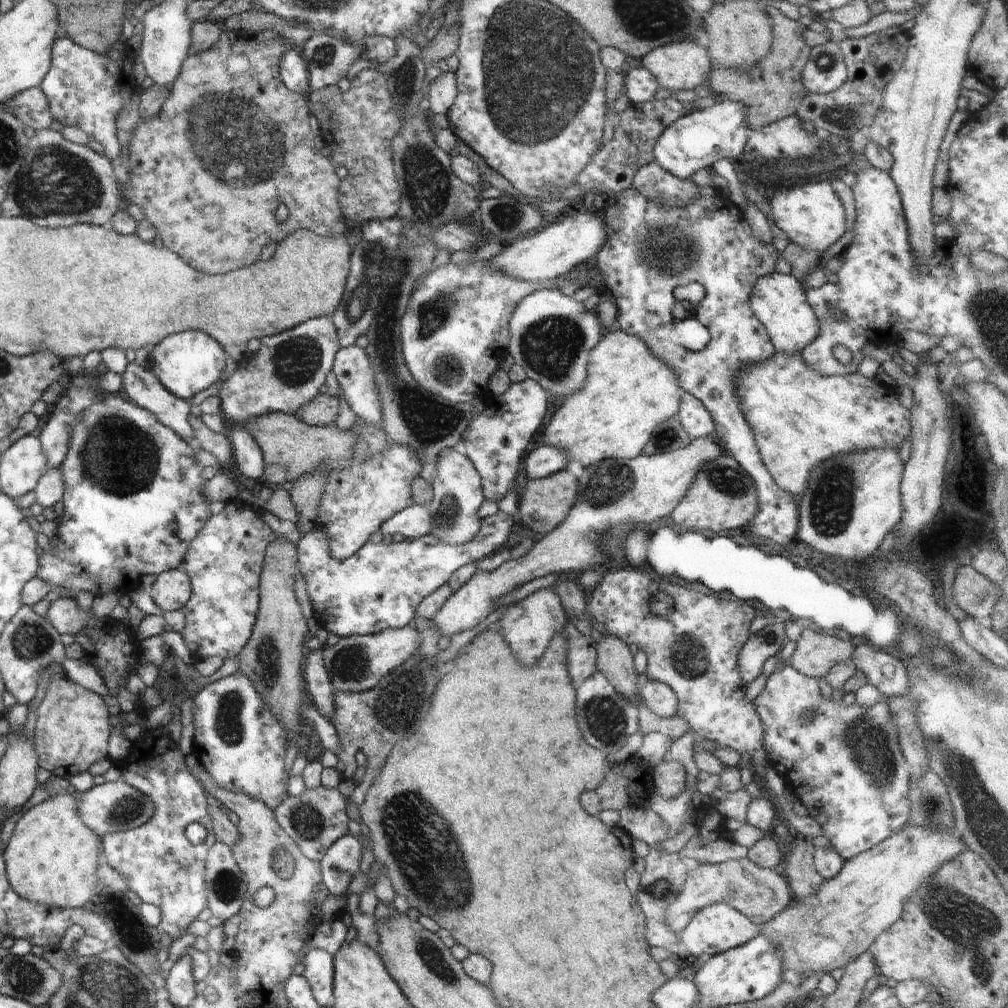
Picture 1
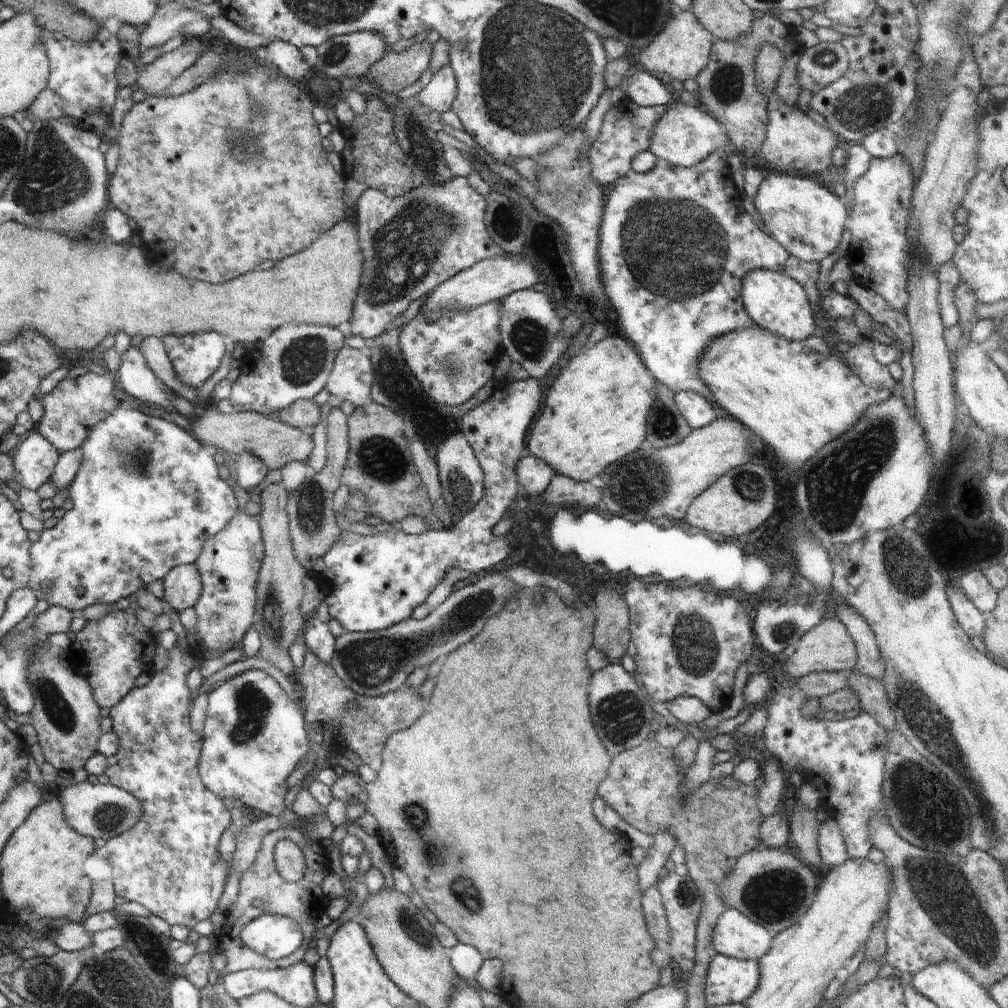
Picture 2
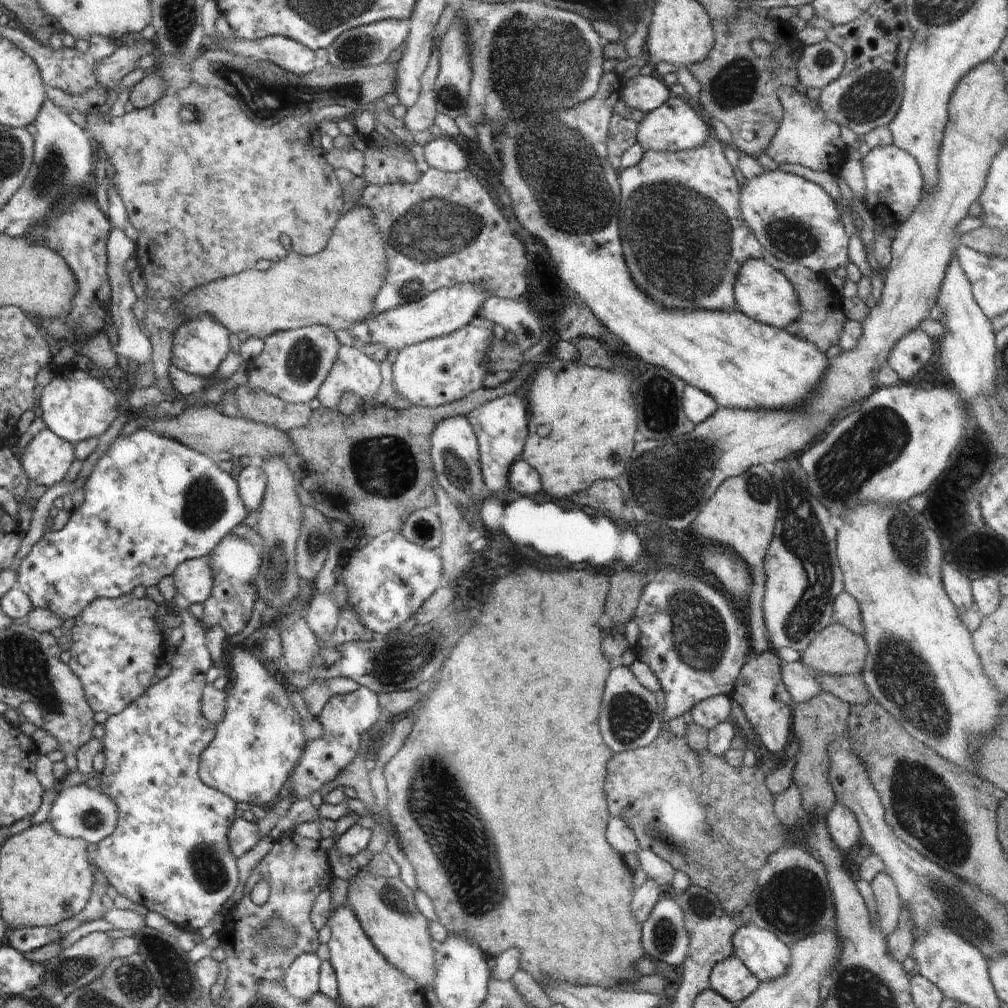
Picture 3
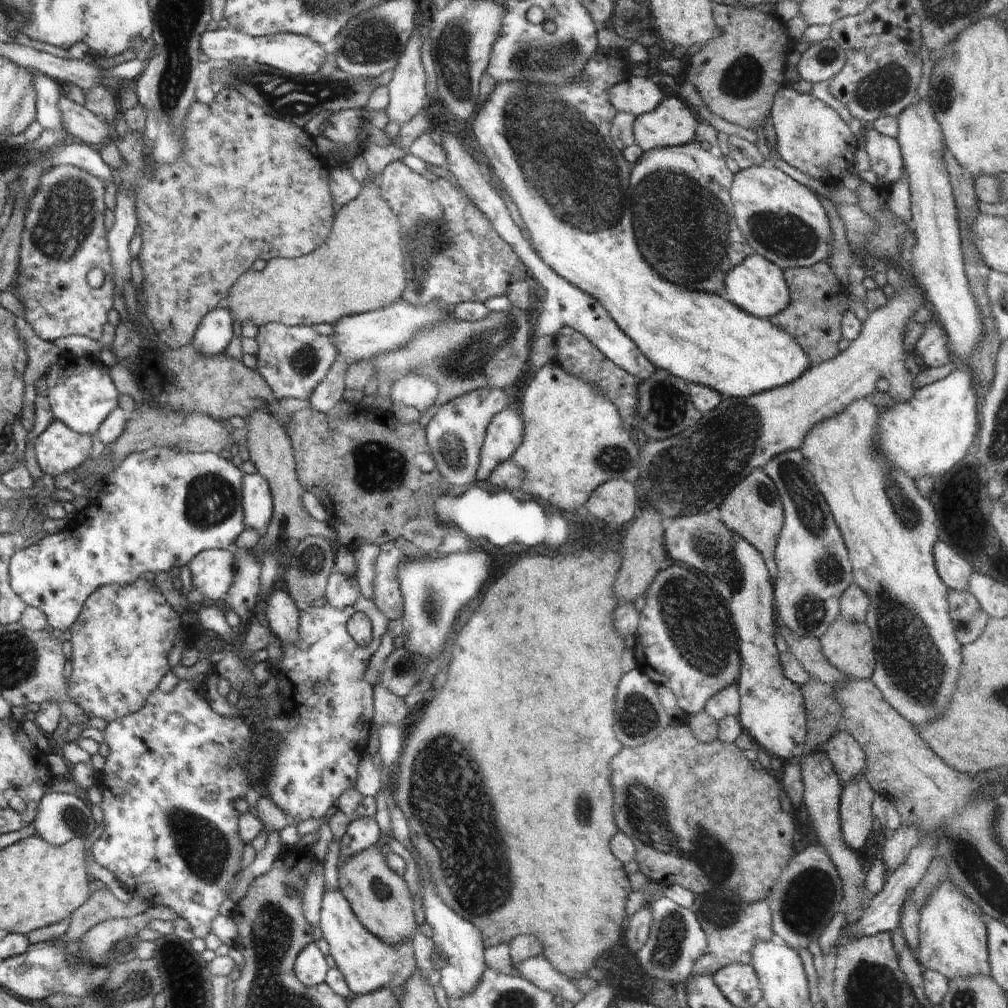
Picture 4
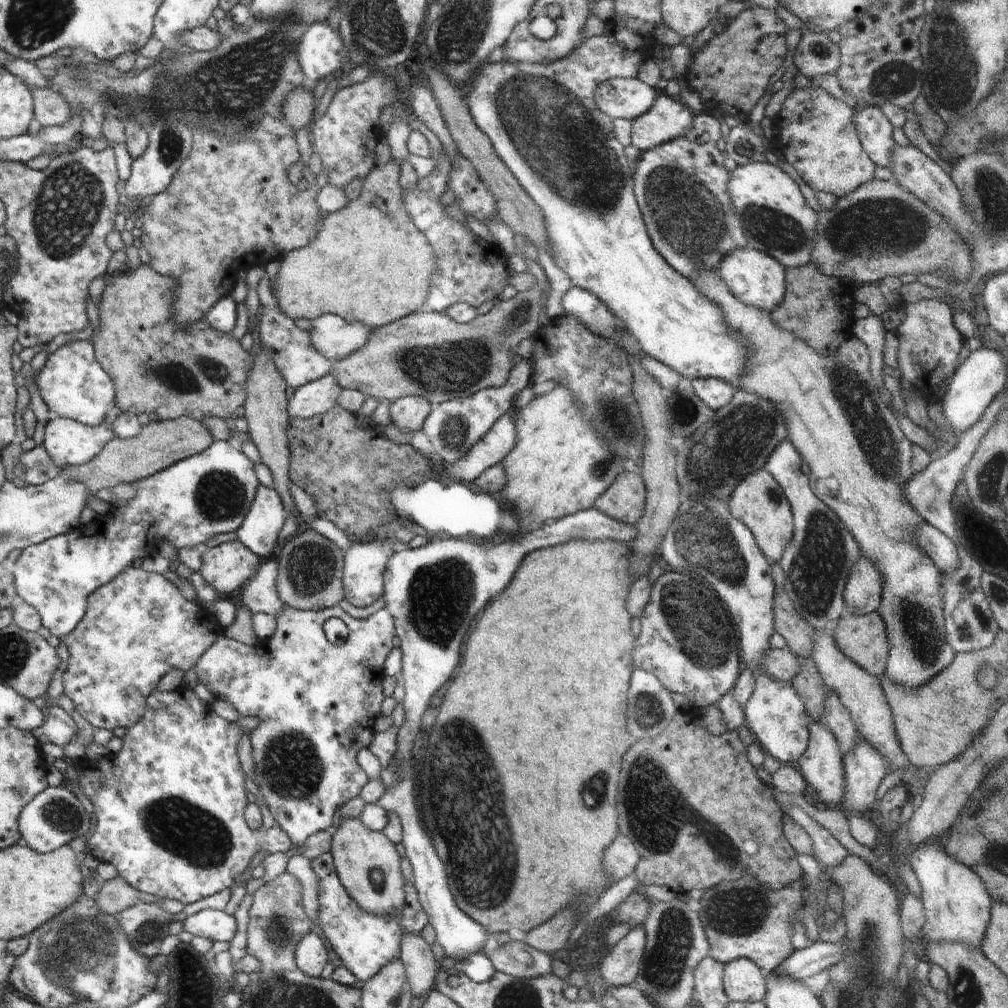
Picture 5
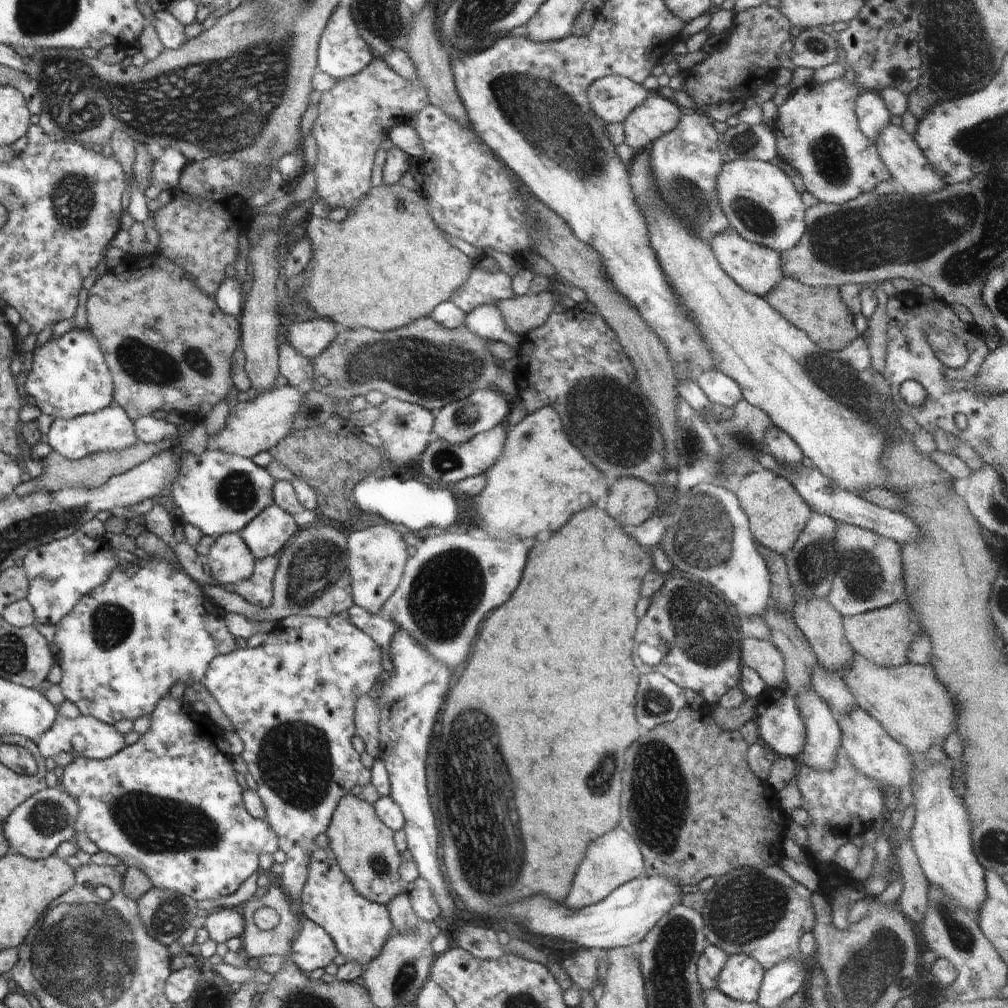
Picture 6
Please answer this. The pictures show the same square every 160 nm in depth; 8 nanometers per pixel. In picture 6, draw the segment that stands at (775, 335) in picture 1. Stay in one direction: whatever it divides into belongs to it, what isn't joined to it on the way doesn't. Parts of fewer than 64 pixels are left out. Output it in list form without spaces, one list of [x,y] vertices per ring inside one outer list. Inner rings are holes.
[[[732,227],[724,229],[711,238],[711,247],[722,270],[744,290],[765,297],[784,278],[781,267],[781,255],[771,248],[750,242],[740,236]]]

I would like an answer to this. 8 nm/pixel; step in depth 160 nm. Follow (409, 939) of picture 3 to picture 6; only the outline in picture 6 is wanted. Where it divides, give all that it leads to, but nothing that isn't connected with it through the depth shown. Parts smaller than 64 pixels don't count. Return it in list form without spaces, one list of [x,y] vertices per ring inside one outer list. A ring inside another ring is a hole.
[[[352,791],[339,800],[325,833],[338,866],[362,896],[387,905],[389,900],[404,891],[405,885],[399,875],[403,858],[394,842],[395,831],[378,818],[373,804],[366,802],[358,791]]]

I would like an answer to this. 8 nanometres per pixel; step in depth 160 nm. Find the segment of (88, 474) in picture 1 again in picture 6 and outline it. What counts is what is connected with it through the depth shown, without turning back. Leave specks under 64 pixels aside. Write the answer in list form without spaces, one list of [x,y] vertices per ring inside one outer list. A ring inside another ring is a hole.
[[[208,450],[200,455],[184,452],[182,468],[177,481],[171,486],[168,494],[178,507],[178,518],[186,523],[193,524],[202,530],[204,535],[217,539],[226,533],[239,533],[245,526],[258,516],[266,507],[274,503],[273,484],[276,480],[265,468],[254,464],[252,459],[222,452],[221,450]],[[80,530],[29,550],[23,558],[23,567],[29,574],[29,594],[25,599],[32,605],[35,620],[40,624],[60,623],[86,594],[109,578],[118,564],[105,538],[90,538]]]

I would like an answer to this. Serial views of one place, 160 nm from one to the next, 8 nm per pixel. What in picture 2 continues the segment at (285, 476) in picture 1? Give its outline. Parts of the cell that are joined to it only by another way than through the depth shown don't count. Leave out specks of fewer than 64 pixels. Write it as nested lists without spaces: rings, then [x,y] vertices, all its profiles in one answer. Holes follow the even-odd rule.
[[[211,407],[206,409],[202,416],[194,417],[191,420],[191,425],[193,435],[198,441],[202,441],[202,444],[220,448],[225,452],[234,452],[234,454],[248,451],[257,456],[268,470],[280,470],[293,460],[306,463],[314,448],[312,436],[305,430],[284,424],[274,416],[255,413],[254,411],[223,413],[216,407]]]

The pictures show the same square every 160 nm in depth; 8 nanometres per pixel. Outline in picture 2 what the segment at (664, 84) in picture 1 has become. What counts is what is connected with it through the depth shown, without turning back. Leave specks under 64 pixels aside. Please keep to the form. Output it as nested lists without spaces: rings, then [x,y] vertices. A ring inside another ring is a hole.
[[[672,6],[675,11],[664,23],[658,36],[654,37],[640,54],[640,62],[649,73],[659,75],[658,72],[668,74],[674,80],[682,82],[689,78],[696,78],[703,70],[711,55],[716,38],[710,34],[699,22],[699,18],[691,11],[680,10]]]

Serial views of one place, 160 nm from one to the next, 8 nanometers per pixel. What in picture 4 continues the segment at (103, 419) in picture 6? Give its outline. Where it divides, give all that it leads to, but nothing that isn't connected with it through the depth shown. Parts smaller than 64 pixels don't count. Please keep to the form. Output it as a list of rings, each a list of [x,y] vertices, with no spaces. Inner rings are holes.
[[[53,420],[42,434],[35,438],[38,466],[50,476],[78,470],[90,457],[90,435],[74,432],[63,422]]]

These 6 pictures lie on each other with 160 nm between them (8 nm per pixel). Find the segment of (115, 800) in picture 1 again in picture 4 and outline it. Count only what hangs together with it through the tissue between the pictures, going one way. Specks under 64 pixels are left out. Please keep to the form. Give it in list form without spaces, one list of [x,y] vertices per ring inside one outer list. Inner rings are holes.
[[[50,791],[40,800],[37,808],[37,816],[31,824],[35,834],[41,836],[51,845],[63,845],[74,838],[88,838],[96,828],[96,820],[92,816],[92,810],[86,802],[75,795]]]

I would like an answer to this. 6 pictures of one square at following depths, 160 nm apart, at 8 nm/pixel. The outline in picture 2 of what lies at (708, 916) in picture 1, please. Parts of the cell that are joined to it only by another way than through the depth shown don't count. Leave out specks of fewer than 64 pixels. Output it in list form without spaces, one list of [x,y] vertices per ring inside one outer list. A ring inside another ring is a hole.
[[[726,907],[715,924],[712,940],[721,955],[759,962],[771,949],[773,937],[762,925]]]

